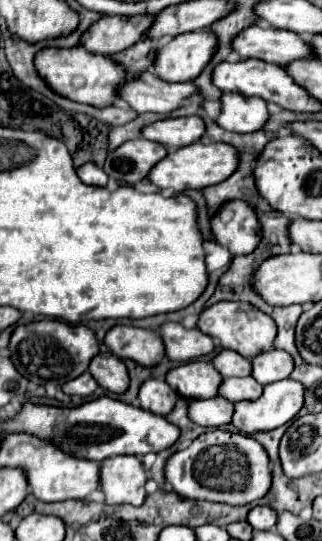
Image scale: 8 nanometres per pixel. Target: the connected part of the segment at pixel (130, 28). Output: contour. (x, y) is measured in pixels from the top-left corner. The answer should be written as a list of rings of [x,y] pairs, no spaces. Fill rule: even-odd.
[[[103,16],[81,38],[81,44],[97,54],[111,56],[143,40],[155,16]]]

